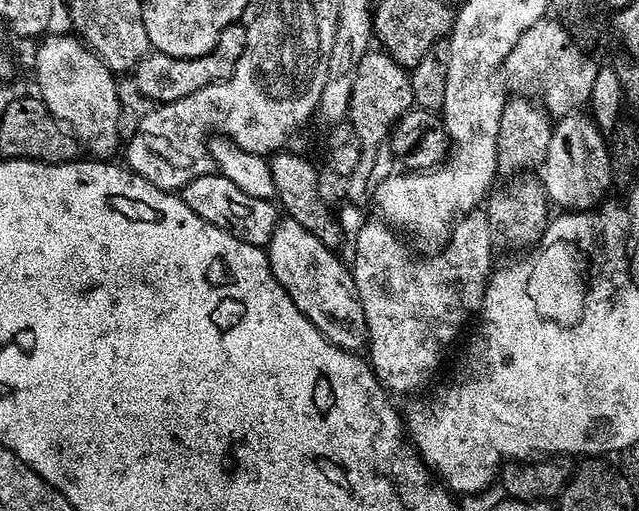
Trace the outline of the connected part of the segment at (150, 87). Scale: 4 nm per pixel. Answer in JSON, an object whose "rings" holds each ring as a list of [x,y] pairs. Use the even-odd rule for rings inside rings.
{"rings":[[[233,24],[220,33],[215,48],[208,54],[194,56],[193,58],[179,58],[162,53],[161,50],[152,50],[144,55],[134,67],[136,86],[148,98],[153,98],[153,103],[163,104],[182,100],[198,88],[206,88],[215,82],[223,82],[234,72],[242,52],[246,48],[246,29],[243,25]]]}

